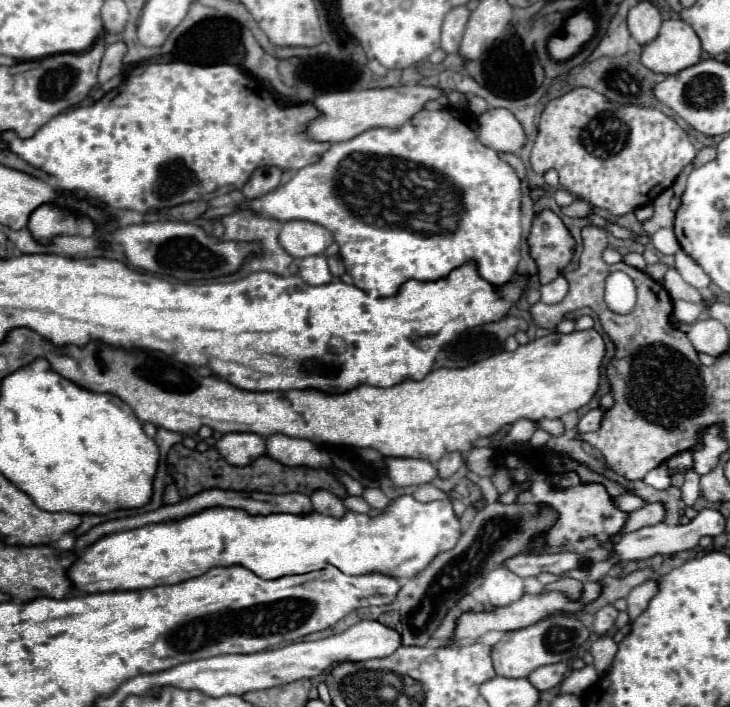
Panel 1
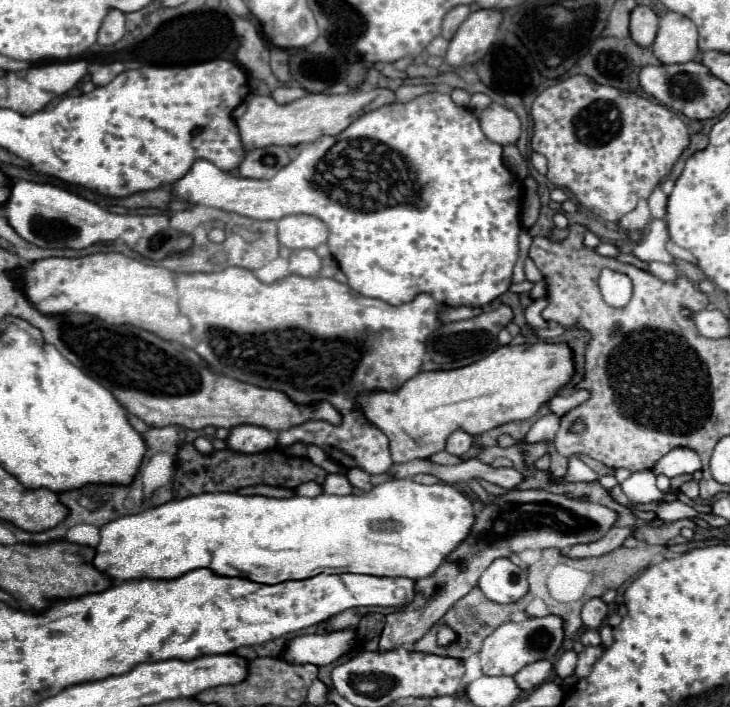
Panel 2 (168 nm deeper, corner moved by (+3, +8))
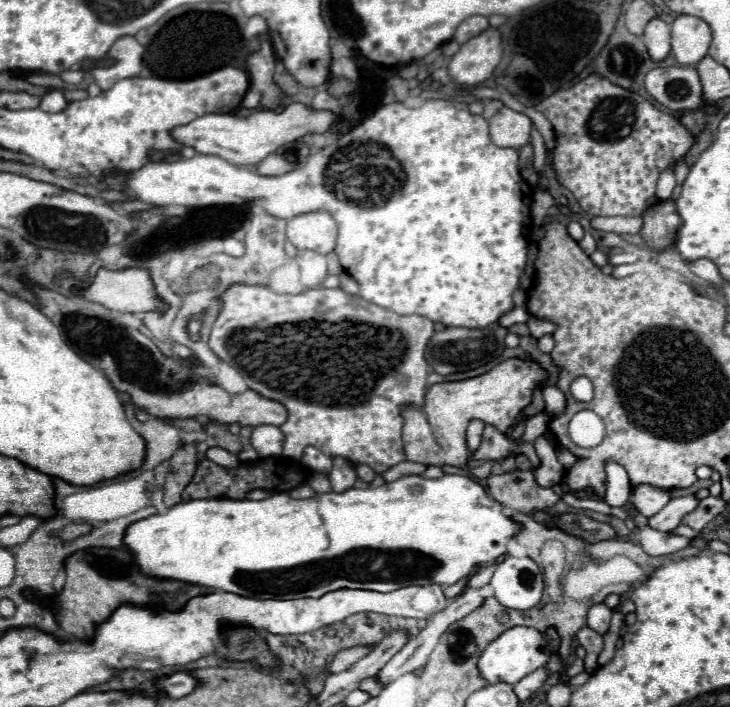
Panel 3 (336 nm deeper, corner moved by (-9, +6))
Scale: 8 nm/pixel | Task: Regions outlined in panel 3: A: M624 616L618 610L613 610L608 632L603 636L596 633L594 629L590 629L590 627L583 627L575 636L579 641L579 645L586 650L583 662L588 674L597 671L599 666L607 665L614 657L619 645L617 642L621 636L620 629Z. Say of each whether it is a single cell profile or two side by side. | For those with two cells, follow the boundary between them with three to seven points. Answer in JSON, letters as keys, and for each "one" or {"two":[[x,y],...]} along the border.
{"A":{"two":[[603,636],[603,646],[596,658],[596,662],[599,665]]}}

